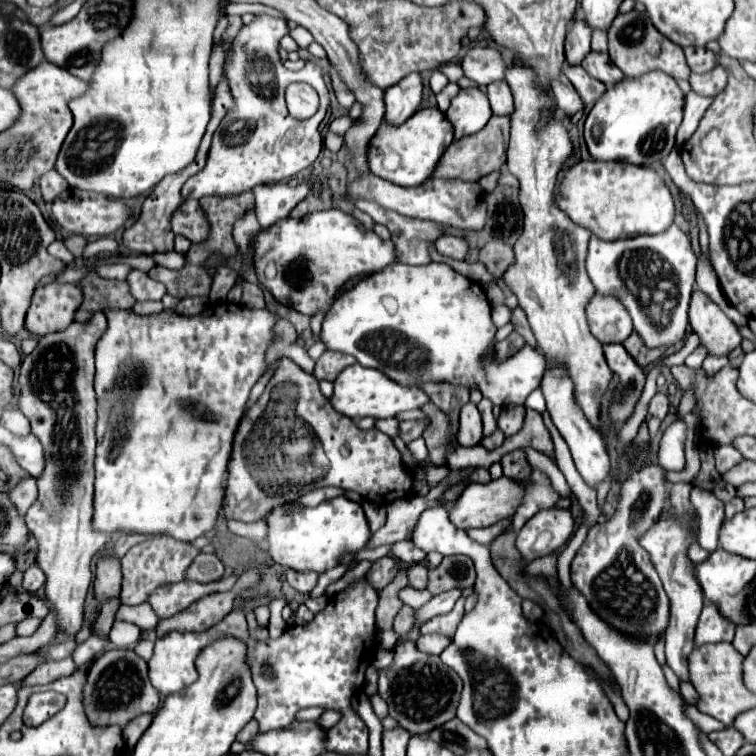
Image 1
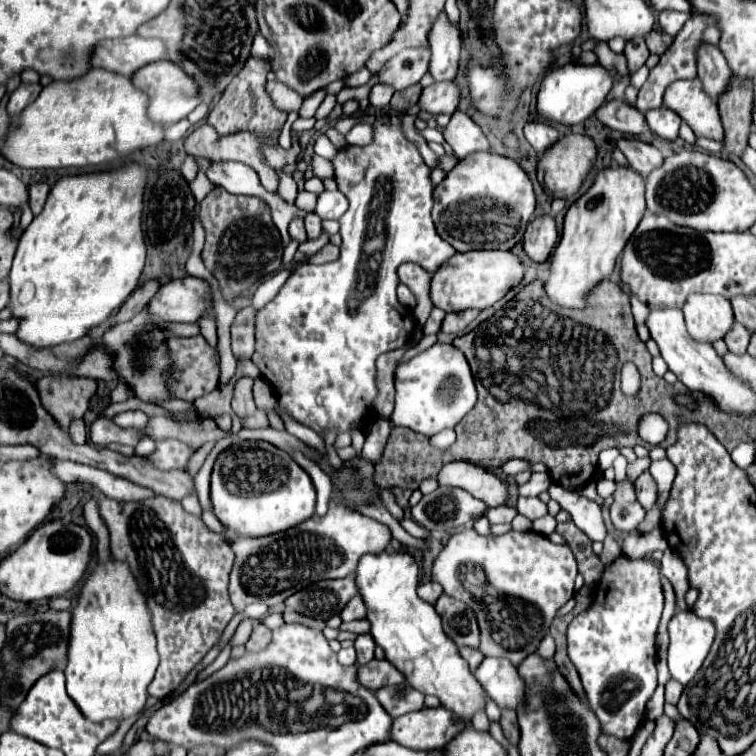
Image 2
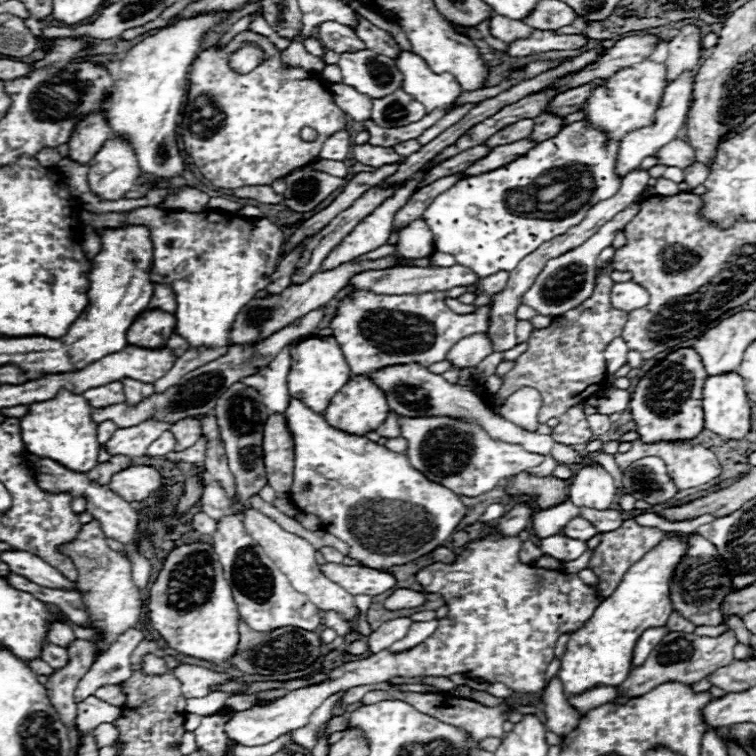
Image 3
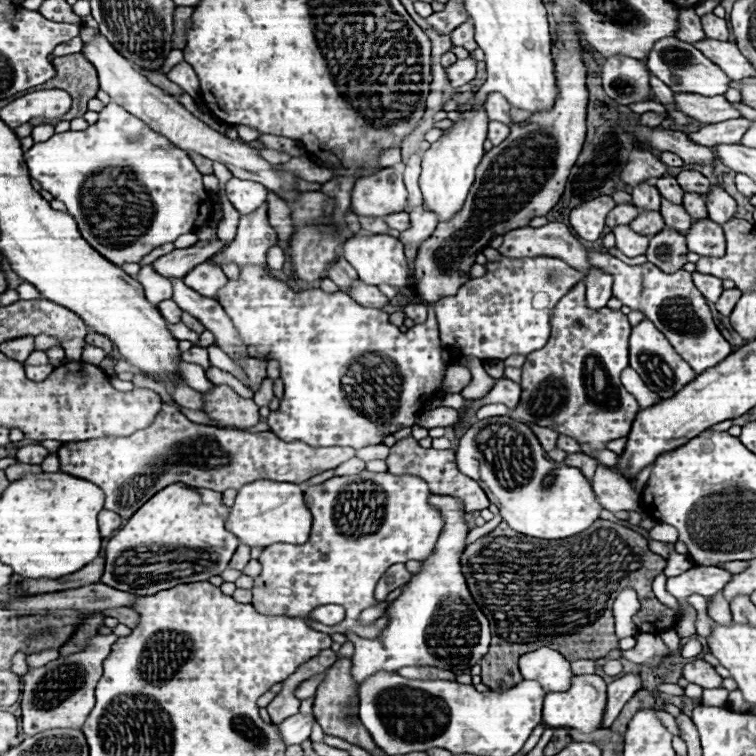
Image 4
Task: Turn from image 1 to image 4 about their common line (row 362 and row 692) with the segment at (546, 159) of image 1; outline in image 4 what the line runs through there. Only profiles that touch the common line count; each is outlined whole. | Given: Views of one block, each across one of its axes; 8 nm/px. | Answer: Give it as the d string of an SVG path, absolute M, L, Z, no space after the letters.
M598 674L574 676L572 686L566 692L550 692L544 698L544 714L542 720L550 728L574 728L584 734L600 728L606 712L606 682Z

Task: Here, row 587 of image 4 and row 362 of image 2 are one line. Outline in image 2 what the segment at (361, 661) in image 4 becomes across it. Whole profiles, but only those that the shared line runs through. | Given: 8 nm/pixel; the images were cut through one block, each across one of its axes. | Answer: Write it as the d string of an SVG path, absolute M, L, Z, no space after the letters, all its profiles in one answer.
M434 344L396 368L396 408L390 416L394 426L406 426L424 436L454 428L476 404L476 386L470 366L452 344Z

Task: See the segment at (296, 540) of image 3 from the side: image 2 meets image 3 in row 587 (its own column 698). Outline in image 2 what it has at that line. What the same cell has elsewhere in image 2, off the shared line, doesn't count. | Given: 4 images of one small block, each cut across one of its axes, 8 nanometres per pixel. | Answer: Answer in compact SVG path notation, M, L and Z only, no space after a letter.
M690 294L684 302L684 316L692 338L702 342L724 338L734 322L728 298L718 294Z

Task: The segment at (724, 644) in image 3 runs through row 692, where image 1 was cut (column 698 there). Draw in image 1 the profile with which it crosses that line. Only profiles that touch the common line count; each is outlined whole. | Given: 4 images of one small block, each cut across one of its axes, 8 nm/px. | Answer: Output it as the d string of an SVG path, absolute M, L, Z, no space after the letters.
M706 602L696 626L696 646L708 642L732 642L734 638L734 624L728 622L720 612L718 606Z

